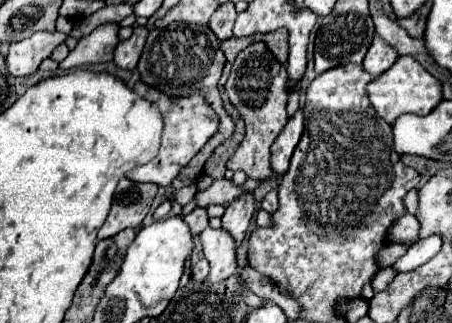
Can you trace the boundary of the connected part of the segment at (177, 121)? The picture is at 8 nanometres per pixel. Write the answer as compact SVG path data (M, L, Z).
M140 79L134 83L134 91L144 99L160 105L160 111L164 115L164 133L160 153L150 163L128 171L126 177L138 183L150 181L168 187L180 175L180 171L192 161L192 157L196 157L196 153L208 143L208 139L218 131L218 115L214 113L214 109L210 109L210 103L206 103L206 99L198 95L198 91L194 91L194 95L184 95L182 99L168 99L168 95L162 95L154 87L146 87L146 83L142 83Z

